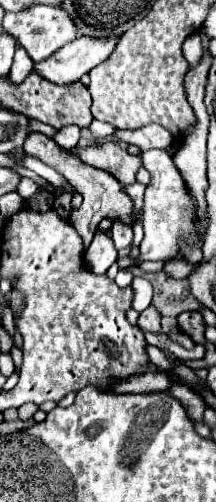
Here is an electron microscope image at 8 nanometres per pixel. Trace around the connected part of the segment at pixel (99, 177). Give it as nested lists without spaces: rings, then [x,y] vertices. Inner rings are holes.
[[[33,132],[27,136],[27,142],[25,142],[25,154],[29,156],[35,156],[39,158],[41,162],[53,166],[55,170],[59,170],[71,184],[73,188],[83,196],[83,204],[79,210],[71,212],[71,224],[75,226],[75,230],[81,234],[83,238],[83,248],[87,250],[91,240],[93,240],[93,234],[95,234],[95,228],[97,224],[103,220],[103,218],[109,218],[109,220],[121,220],[123,224],[133,224],[131,222],[131,198],[127,198],[127,192],[123,190],[123,186],[109,174],[109,172],[103,172],[103,170],[95,170],[87,164],[83,164],[79,158],[67,154],[63,148],[59,148],[49,136],[45,134],[39,134],[39,132]]]

